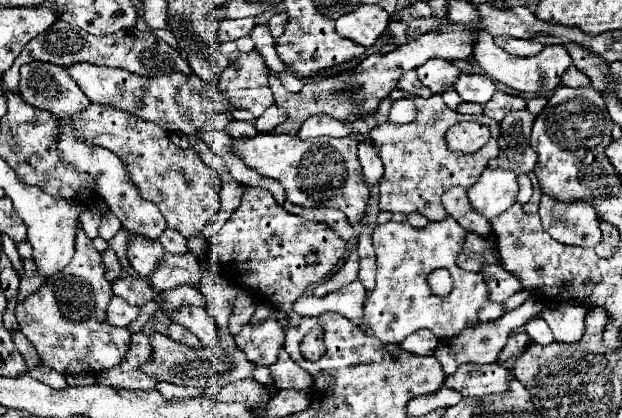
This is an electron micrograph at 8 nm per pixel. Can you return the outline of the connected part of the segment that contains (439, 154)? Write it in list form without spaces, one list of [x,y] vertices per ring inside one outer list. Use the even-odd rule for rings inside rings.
[[[434,93],[428,99],[424,97],[412,97],[418,109],[418,115],[412,123],[406,125],[394,125],[388,121],[388,107],[384,107],[384,101],[380,101],[378,113],[376,113],[376,127],[368,131],[368,137],[372,145],[378,149],[380,159],[384,163],[384,175],[380,179],[380,209],[390,213],[422,213],[430,221],[442,221],[448,217],[446,209],[442,207],[440,195],[444,189],[452,185],[462,185],[464,189],[472,187],[480,173],[486,169],[488,159],[496,157],[500,153],[498,137],[500,137],[500,123],[492,121],[486,115],[462,115],[458,111],[452,111],[442,95]],[[460,121],[478,121],[490,127],[490,141],[474,151],[474,153],[458,153],[450,151],[446,143],[446,131],[460,123]]]

